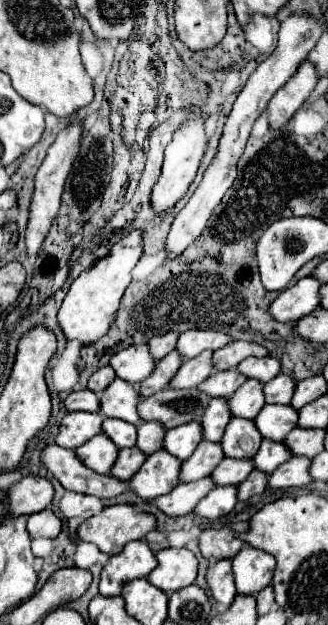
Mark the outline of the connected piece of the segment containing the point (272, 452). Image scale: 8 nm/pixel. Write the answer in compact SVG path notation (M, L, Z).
M262 441L260 451L254 455L254 467L266 473L272 473L290 457L292 453L290 449L286 449L284 441Z

